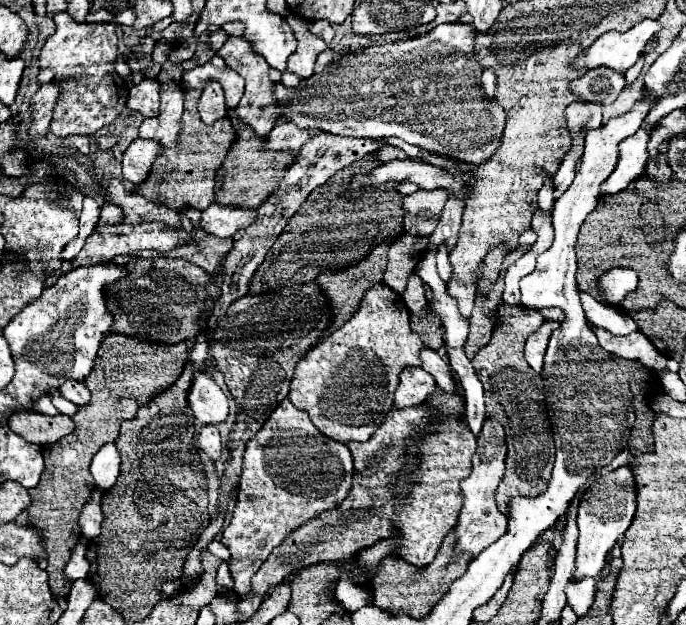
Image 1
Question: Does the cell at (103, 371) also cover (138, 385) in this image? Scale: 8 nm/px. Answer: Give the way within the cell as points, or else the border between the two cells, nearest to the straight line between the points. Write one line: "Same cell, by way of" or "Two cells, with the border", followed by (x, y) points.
Same cell, by way of (116, 385)

